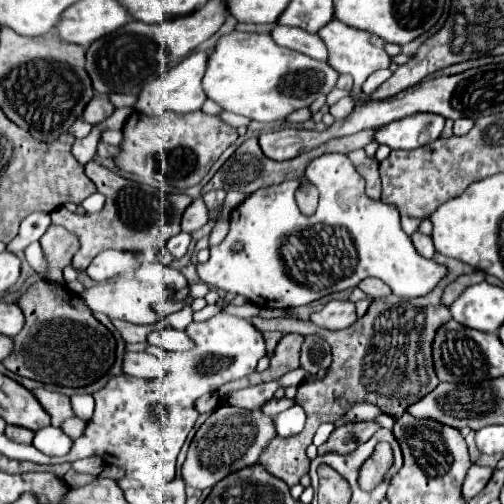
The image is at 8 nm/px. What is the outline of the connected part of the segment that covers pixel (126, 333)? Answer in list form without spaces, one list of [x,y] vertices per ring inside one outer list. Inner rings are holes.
[[[114,320],[112,324],[116,326],[116,330],[124,338],[124,342],[146,342],[146,336],[150,332],[166,326],[166,322],[158,322],[152,326],[138,326],[138,324],[128,324],[128,322],[120,322],[120,320]]]

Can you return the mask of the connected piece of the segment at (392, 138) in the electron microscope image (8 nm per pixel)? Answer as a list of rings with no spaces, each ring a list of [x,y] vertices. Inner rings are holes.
[[[412,114],[402,120],[390,122],[376,130],[376,142],[390,146],[392,150],[412,150],[422,146],[420,136],[426,134],[426,142],[440,138],[444,118],[438,114]]]

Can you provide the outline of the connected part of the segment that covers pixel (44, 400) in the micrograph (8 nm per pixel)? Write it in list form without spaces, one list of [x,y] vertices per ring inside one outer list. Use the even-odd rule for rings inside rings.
[[[34,388],[32,394],[38,398],[38,402],[44,406],[44,410],[52,416],[52,426],[60,426],[66,418],[74,416],[68,396],[50,392],[50,390],[42,390],[42,388]]]

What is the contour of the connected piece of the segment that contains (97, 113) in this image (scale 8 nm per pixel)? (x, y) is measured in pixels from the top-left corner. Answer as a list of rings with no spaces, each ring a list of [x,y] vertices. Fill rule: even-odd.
[[[96,94],[96,96],[88,102],[88,106],[84,108],[82,120],[90,122],[90,124],[98,124],[98,122],[102,122],[104,118],[108,118],[112,112],[114,112],[114,106],[112,106],[112,102],[108,100],[108,96],[98,96],[98,94]]]

